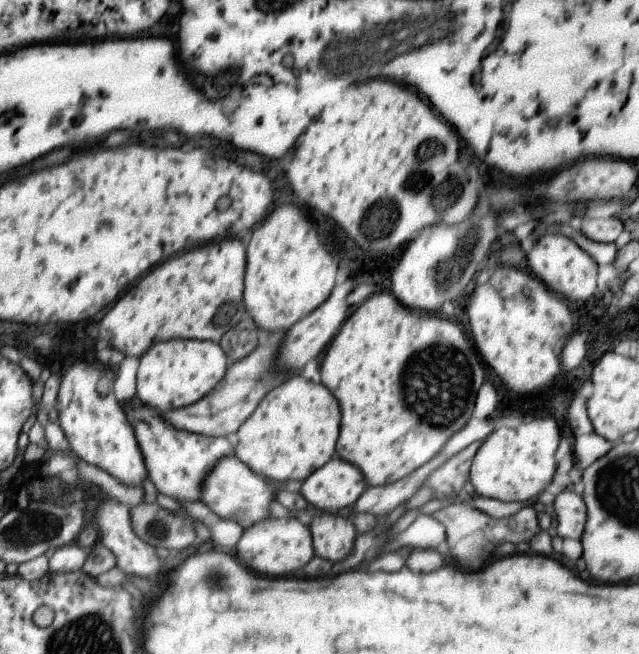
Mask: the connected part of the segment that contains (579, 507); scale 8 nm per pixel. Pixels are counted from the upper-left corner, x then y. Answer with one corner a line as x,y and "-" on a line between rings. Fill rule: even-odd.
563,489
555,496
552,506
557,521
557,536
562,539
580,540
587,523
587,508
583,497

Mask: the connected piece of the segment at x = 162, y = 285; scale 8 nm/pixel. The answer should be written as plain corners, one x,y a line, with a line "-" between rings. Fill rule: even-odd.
219,240
213,244
205,244
205,248
195,248
193,252
185,252
185,256
177,256
177,260
169,260
169,264
161,264
161,268
153,268
137,288
121,300
121,304
113,304
105,312
105,318
101,322
99,338
105,338
107,346
121,352
123,356
135,356
139,358
149,346
151,336
153,342
165,342
165,340
211,340
218,343
221,336
229,328
233,328
241,316
243,316
243,304
241,304
241,284
243,284
243,270
245,270
245,250
239,240

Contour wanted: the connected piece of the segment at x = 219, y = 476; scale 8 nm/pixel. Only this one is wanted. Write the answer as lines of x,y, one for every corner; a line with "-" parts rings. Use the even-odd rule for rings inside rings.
234,454
225,456
225,459
219,460
213,466
213,470
207,474
199,490
199,501
219,518
235,520
243,531
270,516
271,500
274,500
273,492
267,488
264,478
245,466
241,460
237,460

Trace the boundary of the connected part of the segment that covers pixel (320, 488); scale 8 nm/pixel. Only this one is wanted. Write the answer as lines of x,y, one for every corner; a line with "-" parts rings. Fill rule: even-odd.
333,457
323,467
312,472
307,479
303,479
299,492
313,509
338,513
341,508
352,506
367,488
364,474
355,464
347,464
347,461
341,460
340,457

